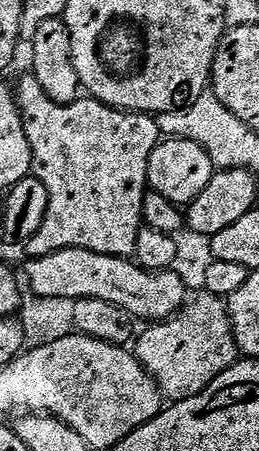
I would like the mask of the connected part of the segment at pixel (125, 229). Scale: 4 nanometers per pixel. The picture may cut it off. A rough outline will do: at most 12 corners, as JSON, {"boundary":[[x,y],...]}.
{"boundary":[[17,84],[49,190],[34,258],[134,257],[151,114]]}

